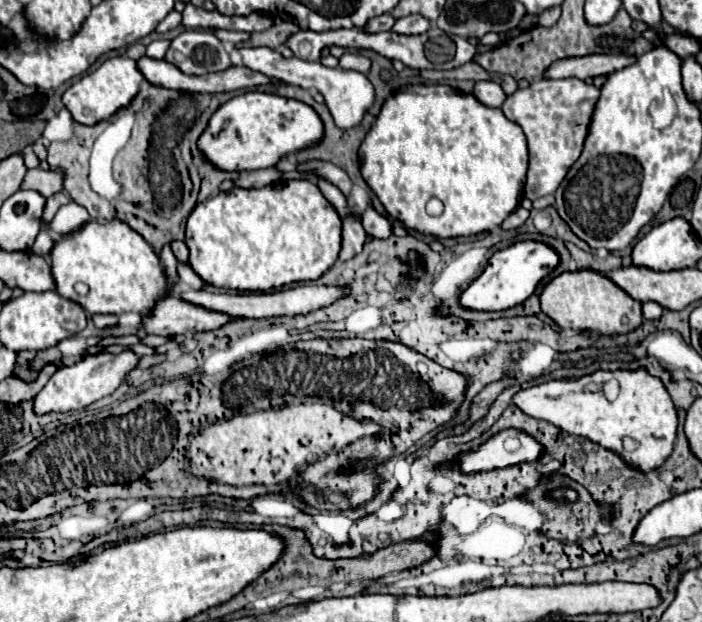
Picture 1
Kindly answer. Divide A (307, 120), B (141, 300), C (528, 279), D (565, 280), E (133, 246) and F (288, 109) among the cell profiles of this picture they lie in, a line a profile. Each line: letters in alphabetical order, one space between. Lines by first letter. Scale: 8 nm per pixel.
A F
B E
C
D

